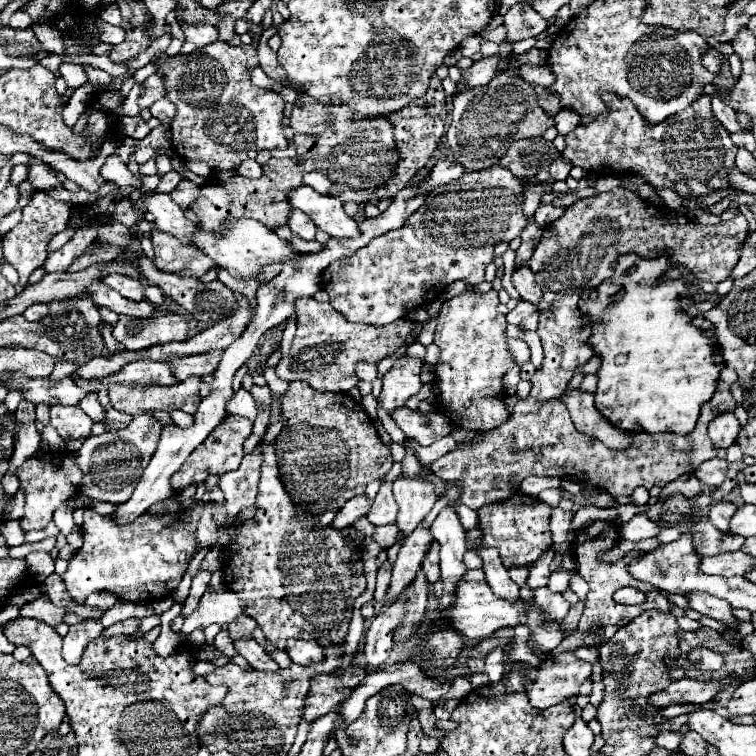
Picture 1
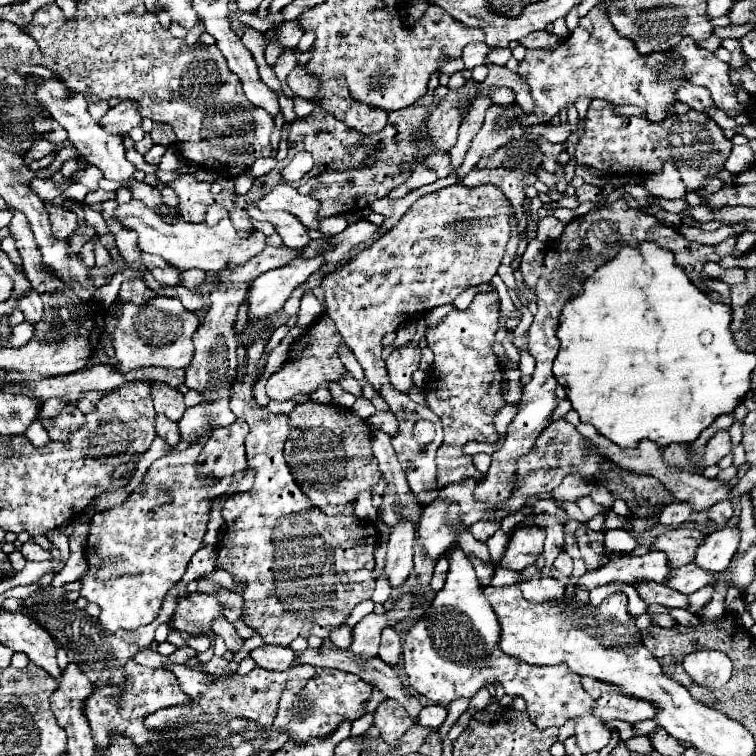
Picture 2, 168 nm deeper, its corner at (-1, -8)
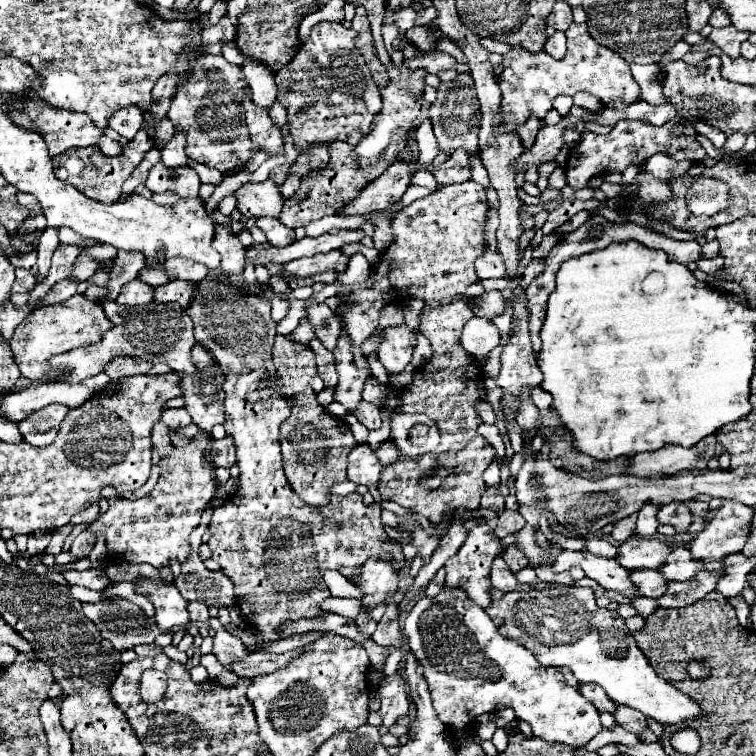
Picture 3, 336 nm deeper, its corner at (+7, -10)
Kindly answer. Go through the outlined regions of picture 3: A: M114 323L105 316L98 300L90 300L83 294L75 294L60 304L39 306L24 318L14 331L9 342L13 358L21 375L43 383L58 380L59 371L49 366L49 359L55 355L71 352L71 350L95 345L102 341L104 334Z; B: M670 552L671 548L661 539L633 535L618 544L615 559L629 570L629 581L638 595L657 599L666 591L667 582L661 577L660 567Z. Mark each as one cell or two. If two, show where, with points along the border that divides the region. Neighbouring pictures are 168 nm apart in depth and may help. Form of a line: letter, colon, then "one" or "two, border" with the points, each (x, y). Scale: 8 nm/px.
A: one
B: two, border (659, 571), (657, 569), (642, 568), (630, 572)

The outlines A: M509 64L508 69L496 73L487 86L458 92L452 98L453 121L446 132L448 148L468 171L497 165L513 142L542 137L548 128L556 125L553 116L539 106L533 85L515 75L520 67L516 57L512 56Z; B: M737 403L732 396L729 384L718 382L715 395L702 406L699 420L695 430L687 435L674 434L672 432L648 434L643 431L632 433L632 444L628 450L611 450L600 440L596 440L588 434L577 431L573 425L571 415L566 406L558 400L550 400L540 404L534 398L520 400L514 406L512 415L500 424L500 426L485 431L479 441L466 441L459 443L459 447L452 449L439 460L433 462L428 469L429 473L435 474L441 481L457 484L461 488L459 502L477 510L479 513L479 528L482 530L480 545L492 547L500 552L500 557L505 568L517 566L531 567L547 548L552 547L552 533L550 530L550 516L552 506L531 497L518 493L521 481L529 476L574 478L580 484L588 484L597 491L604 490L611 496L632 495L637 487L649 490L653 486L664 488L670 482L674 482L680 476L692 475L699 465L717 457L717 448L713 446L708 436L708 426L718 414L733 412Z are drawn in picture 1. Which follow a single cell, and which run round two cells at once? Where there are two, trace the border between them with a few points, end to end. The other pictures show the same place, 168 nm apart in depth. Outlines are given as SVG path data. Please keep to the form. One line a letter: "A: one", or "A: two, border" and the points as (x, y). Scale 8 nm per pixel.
A: one
B: two, border (517, 493), (506, 499), (485, 504), (477, 510)

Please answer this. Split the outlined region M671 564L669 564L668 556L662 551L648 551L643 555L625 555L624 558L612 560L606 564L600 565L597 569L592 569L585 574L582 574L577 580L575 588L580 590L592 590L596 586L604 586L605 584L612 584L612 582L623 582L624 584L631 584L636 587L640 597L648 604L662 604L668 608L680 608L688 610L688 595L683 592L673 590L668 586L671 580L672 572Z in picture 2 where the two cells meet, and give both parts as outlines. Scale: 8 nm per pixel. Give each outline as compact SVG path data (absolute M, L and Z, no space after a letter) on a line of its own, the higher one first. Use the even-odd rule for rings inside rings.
M648 551L643 555L625 555L624 558L612 560L606 564L600 565L597 569L592 569L585 574L582 574L577 580L575 588L580 590L592 590L596 586L604 586L605 584L612 584L612 582L623 582L624 584L631 584L637 587L639 583L655 583L668 585L671 580L672 572L671 564L669 564L668 556L662 551Z
M639 583L636 590L640 597L648 604L662 604L668 608L688 610L688 595L673 590L668 585L655 583Z

